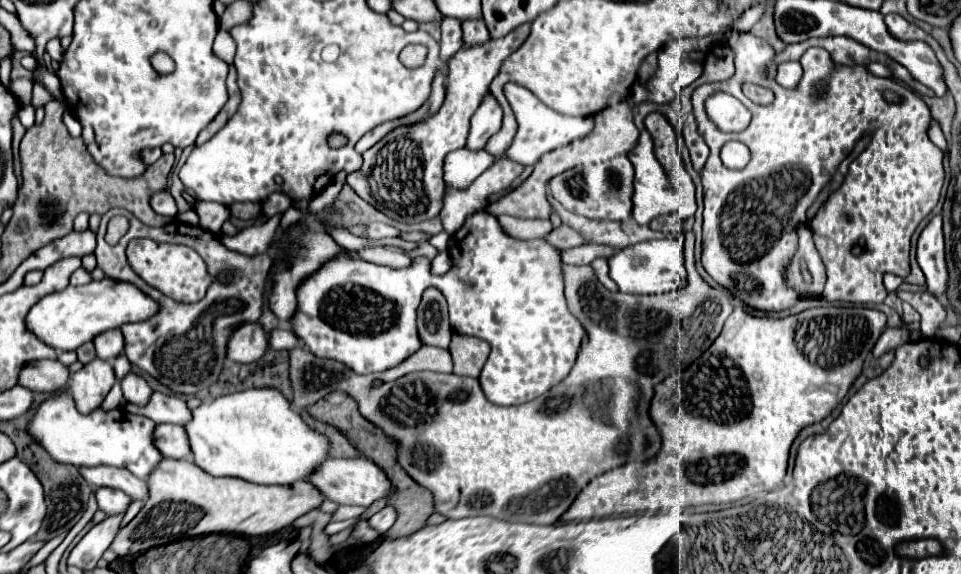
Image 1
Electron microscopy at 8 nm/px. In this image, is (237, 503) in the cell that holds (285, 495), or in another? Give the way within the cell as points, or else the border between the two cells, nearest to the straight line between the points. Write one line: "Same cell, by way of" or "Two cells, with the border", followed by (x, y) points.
Same cell, by way of (262, 505)

